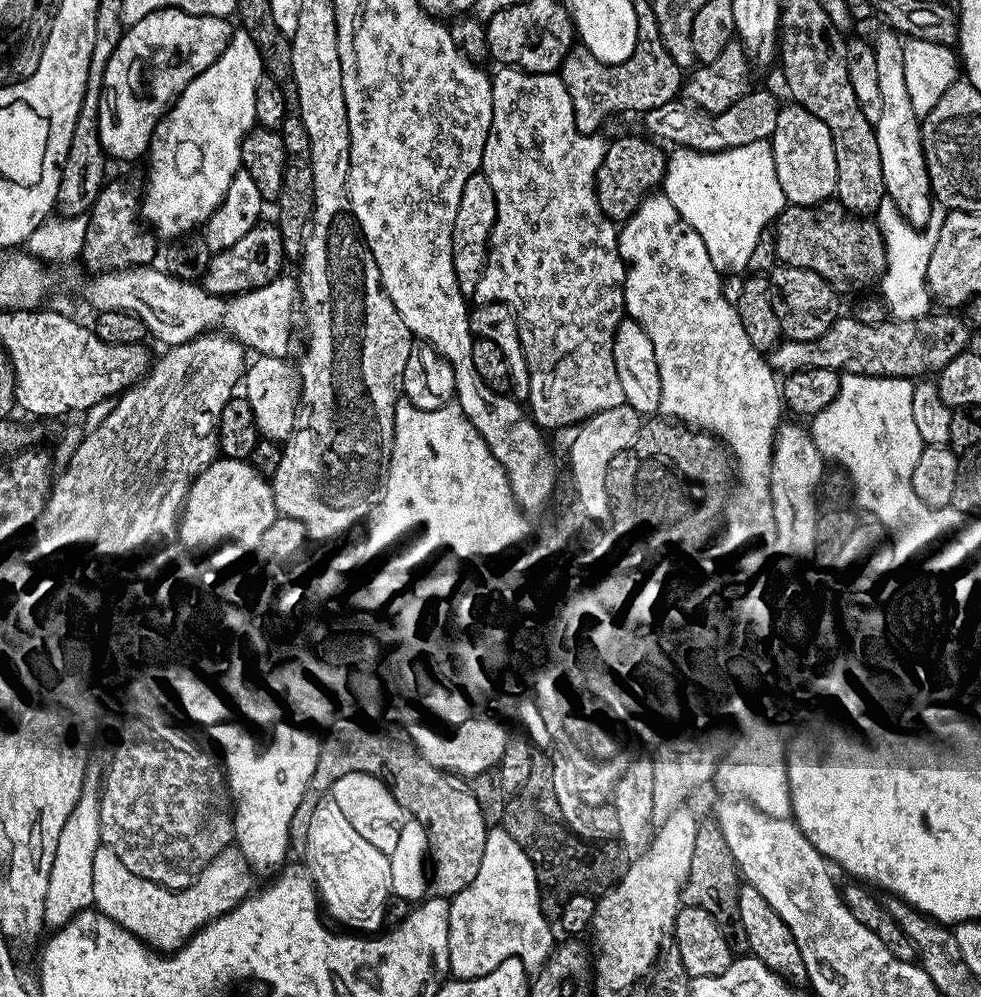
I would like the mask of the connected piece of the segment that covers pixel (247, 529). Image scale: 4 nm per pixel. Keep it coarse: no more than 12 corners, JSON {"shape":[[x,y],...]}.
{"shape":[[217,458],[188,488],[178,540],[255,550],[277,515],[248,460]]}

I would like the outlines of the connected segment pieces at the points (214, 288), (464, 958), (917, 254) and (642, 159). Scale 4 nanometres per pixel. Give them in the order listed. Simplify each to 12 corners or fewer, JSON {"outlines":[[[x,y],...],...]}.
{"outlines":[[[261,222],[215,253],[202,287],[235,296],[285,271],[282,234]],[[496,826],[448,906],[448,971],[554,951],[526,850]],[[885,199],[883,293],[901,313],[933,307],[926,268],[937,229],[915,228]],[[644,134],[604,149],[598,206],[629,220],[664,182],[668,156]]]}

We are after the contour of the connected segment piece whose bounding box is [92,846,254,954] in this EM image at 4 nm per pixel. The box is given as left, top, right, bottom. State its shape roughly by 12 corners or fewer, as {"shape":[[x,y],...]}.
{"shape":[[228,847],[189,888],[94,854],[95,911],[171,954],[253,891]]}

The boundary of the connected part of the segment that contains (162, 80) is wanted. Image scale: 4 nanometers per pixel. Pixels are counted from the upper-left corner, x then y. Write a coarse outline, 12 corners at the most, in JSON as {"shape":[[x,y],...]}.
{"shape":[[177,8],[127,25],[98,106],[105,153],[136,160],[234,28]]}

